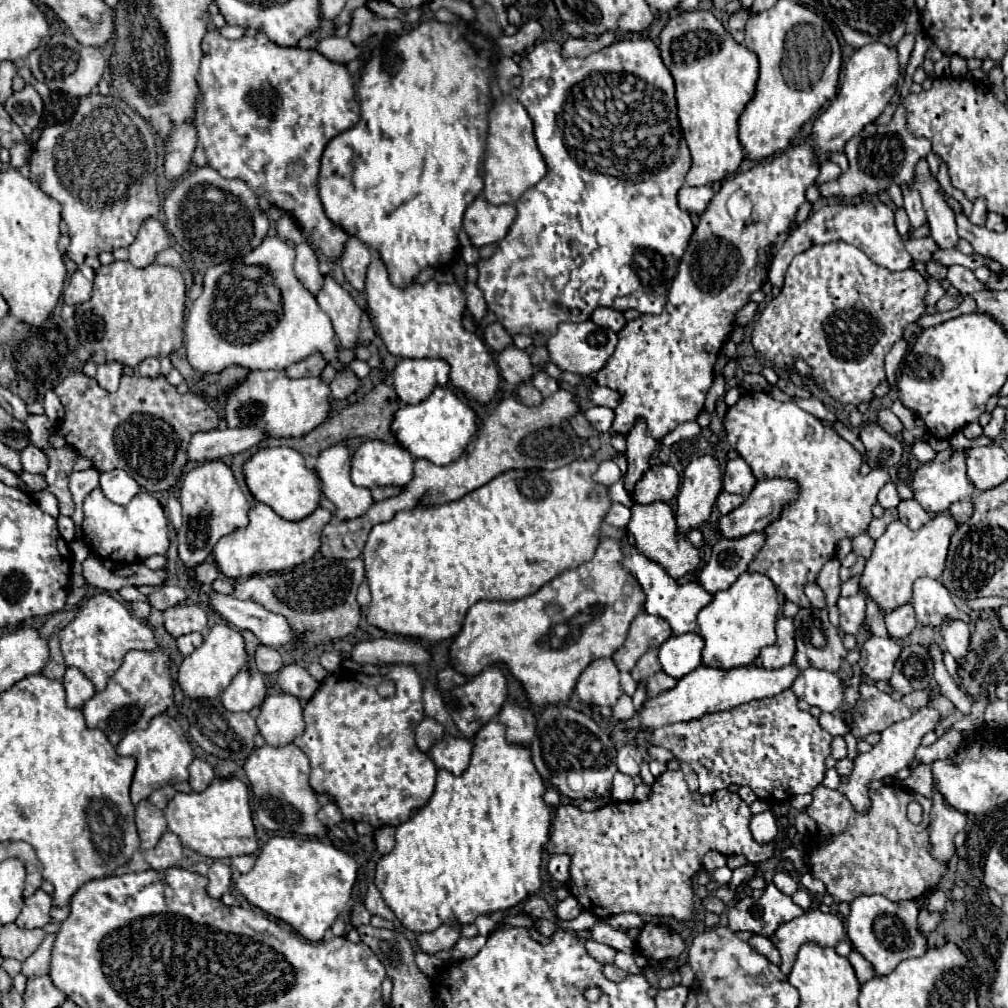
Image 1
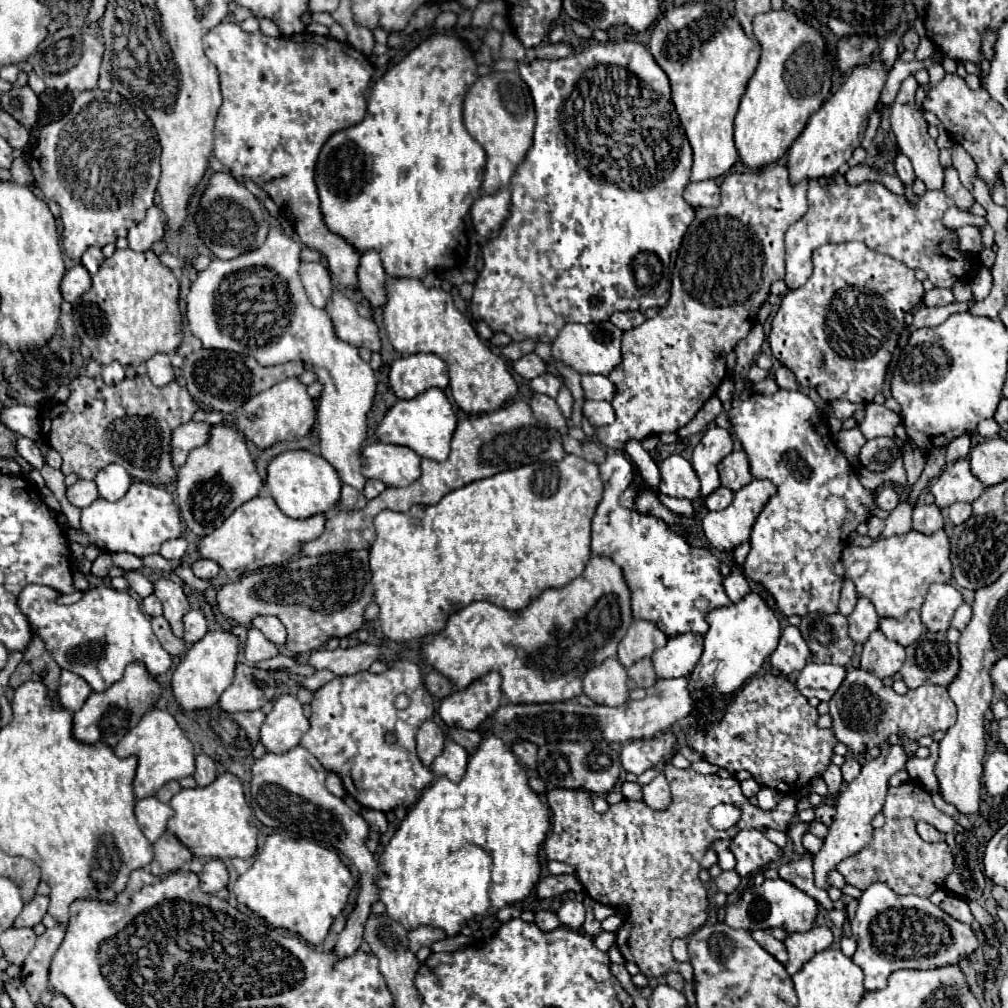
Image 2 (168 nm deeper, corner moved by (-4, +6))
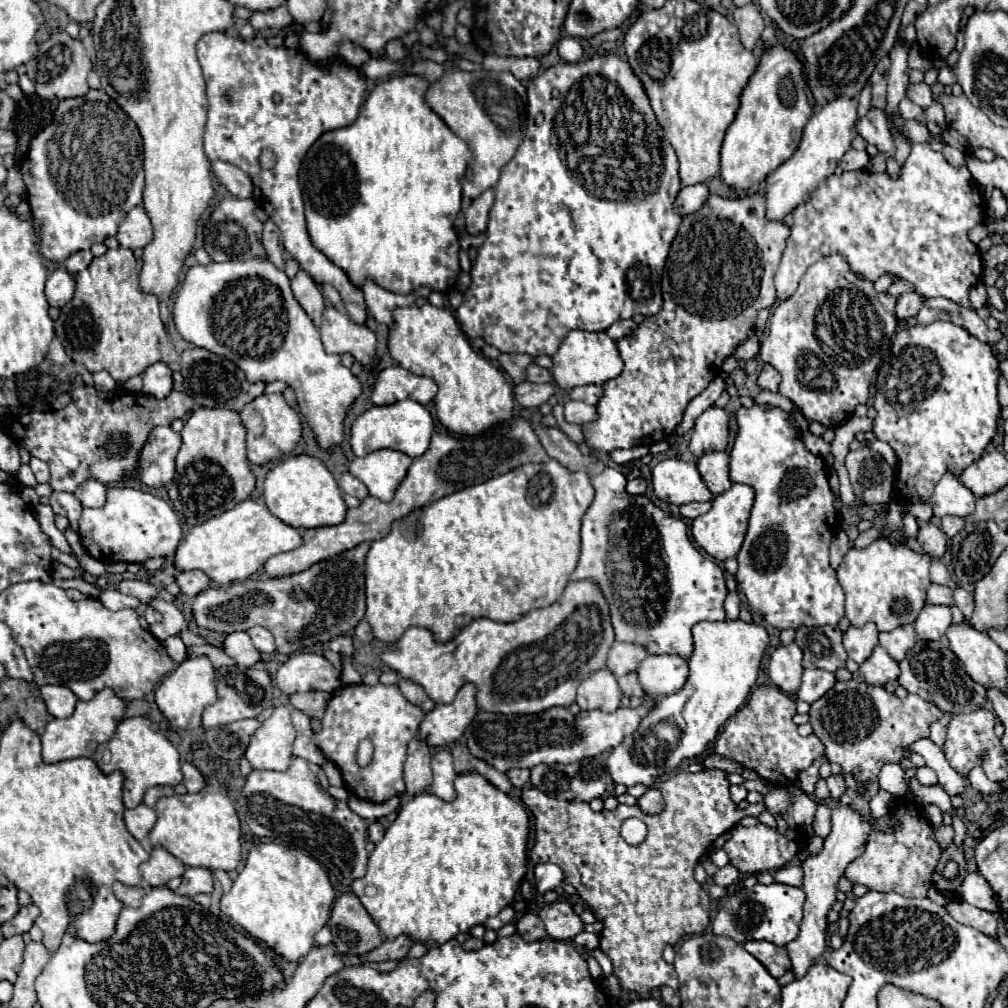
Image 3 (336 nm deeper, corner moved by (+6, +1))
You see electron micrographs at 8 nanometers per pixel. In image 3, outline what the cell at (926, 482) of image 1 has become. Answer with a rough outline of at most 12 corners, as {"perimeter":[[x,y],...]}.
{"perimeter":[[955,474],[937,482],[929,504],[939,518],[965,518],[975,494]]}

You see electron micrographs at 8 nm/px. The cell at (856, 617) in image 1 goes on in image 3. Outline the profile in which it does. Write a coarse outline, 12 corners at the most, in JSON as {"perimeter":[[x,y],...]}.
{"perimeter":[[849,626],[843,646],[861,664],[877,644],[877,626]]}

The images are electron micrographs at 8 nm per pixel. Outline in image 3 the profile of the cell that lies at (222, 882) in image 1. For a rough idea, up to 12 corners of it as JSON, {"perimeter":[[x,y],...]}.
{"perimeter":[[187,868],[177,890],[183,896],[211,894],[213,874]]}

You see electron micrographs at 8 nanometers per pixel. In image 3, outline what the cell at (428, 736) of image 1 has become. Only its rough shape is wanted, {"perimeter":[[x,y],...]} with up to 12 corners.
{"perimeter":[[421,738],[409,742],[405,774],[407,794],[431,784],[431,748]]}

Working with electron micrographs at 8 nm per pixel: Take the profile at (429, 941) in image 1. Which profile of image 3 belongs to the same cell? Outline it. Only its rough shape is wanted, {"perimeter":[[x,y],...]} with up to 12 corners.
{"perimeter":[[411,936],[385,940],[361,956],[367,962],[403,960],[413,946]]}

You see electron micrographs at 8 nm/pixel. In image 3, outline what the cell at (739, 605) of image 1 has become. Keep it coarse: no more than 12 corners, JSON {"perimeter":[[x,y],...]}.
{"perimeter":[[699,622],[689,678],[611,750],[615,784],[699,756],[751,692],[769,634]]}

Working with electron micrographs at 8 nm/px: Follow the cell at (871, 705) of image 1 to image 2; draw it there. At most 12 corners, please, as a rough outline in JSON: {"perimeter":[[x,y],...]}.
{"perimeter":[[849,669],[829,699],[853,755],[889,735],[917,741],[957,719],[947,689],[899,695]]}

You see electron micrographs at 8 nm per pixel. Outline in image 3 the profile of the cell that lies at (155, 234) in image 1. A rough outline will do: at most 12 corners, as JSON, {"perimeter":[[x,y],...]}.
{"perimeter":[[135,206],[119,224],[123,248],[145,248],[153,228],[143,206]]}

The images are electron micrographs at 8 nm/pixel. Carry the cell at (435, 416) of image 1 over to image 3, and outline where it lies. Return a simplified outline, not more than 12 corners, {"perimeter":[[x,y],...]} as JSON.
{"perimeter":[[407,398],[373,406],[351,426],[351,448],[365,456],[391,448],[427,452],[435,422]]}

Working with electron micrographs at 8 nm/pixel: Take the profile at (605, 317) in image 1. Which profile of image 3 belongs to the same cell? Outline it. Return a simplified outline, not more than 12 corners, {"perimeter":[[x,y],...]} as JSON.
{"perimeter":[[633,320],[613,322],[605,332],[619,340],[637,328]]}

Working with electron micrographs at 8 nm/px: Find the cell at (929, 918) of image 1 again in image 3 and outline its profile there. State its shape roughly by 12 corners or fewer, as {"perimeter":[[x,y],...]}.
{"perimeter":[[963,900],[945,908],[959,924],[997,939],[997,916]]}

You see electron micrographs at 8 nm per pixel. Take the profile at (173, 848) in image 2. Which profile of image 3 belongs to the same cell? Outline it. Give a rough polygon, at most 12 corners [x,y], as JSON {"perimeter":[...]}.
{"perimeter":[[153,848],[141,864],[149,886],[165,886],[181,876],[183,862],[163,848]]}

